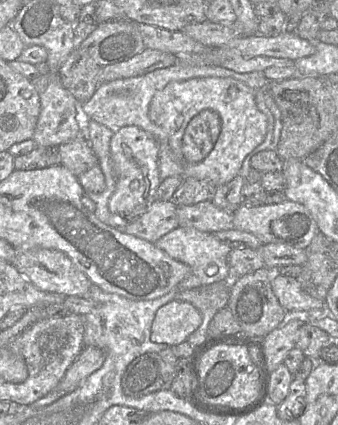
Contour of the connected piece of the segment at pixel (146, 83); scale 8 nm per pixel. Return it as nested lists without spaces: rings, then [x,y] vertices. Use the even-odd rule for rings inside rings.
[[[175,63],[165,68],[153,70],[145,75],[101,83],[89,101],[80,105],[81,119],[98,122],[109,128],[113,133],[125,126],[140,127],[152,135],[158,144],[158,168],[161,181],[170,176],[180,176],[183,175],[183,169],[173,156],[167,134],[149,118],[149,105],[153,96],[172,81],[185,81],[191,78],[203,77],[233,78],[233,74],[233,70],[222,66],[181,65]]]

